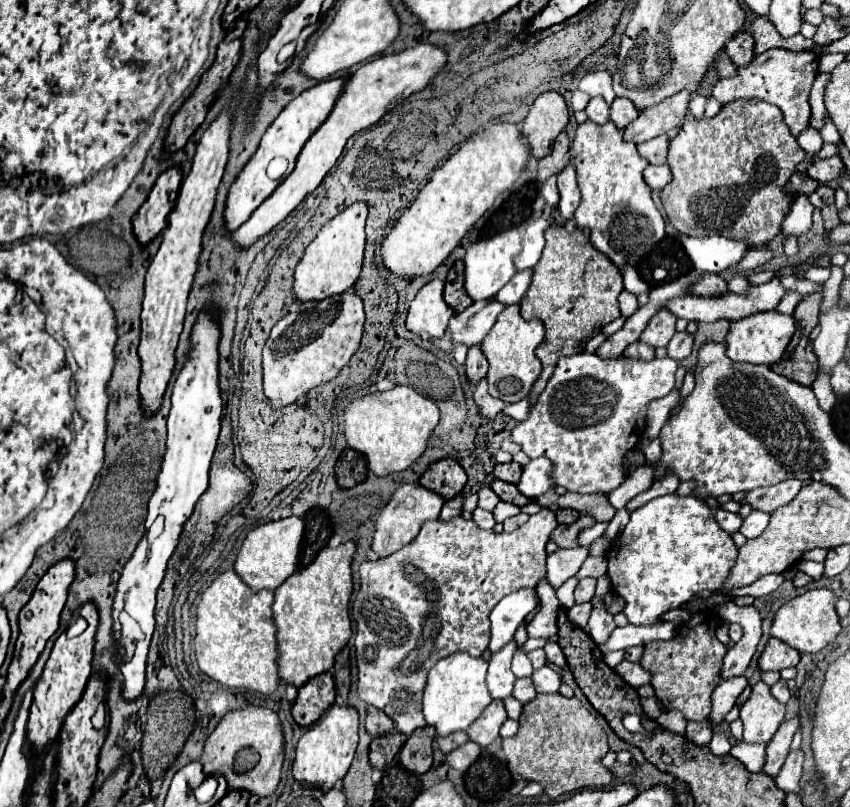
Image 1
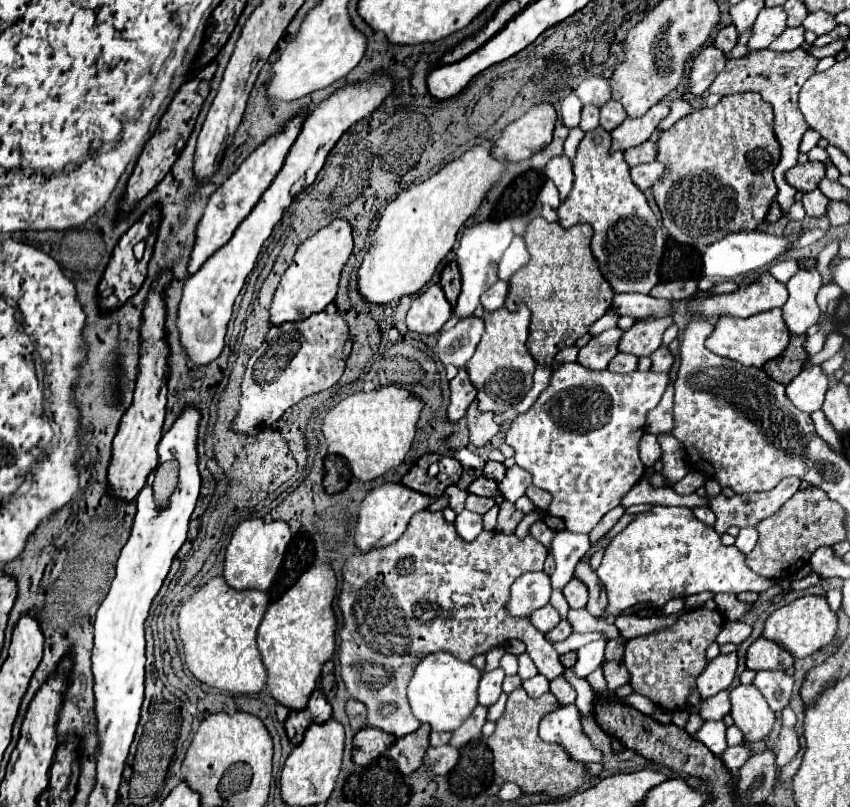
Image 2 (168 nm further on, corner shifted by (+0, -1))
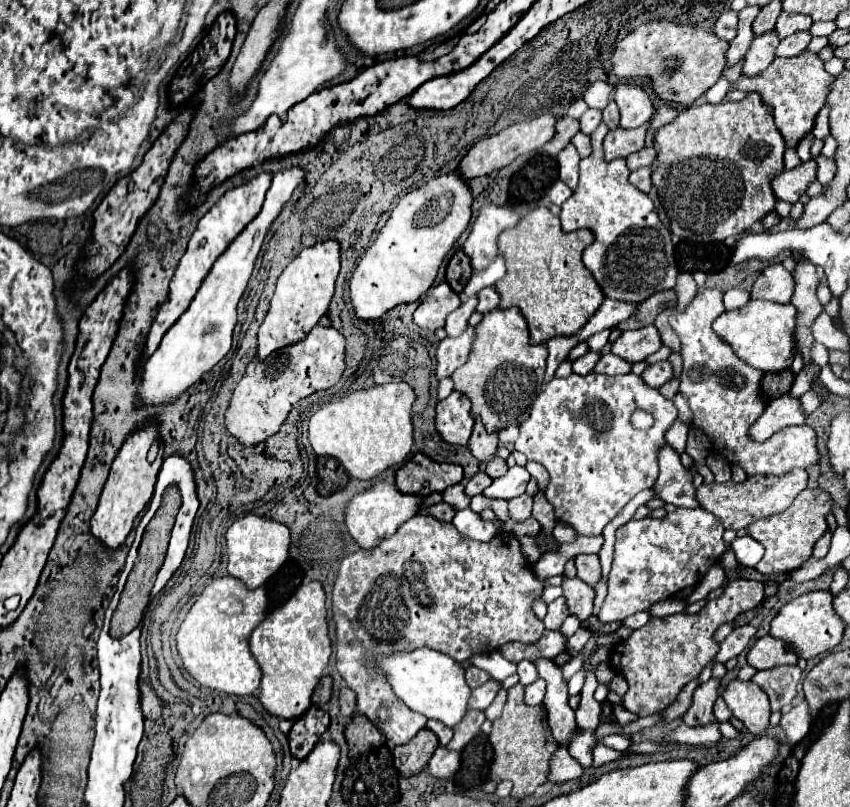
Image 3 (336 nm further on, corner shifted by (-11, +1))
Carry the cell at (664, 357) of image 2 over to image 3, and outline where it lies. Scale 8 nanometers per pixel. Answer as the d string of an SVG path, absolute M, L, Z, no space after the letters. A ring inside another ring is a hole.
M668 360L656 362L656 364L648 366L648 368L642 372L642 378L644 378L646 384L660 388L664 382L668 382L668 380L672 378L672 364L670 364Z

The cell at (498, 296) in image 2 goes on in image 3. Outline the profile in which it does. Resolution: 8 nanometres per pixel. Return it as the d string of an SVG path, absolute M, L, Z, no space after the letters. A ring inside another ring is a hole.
M488 286L488 288L482 288L482 290L480 290L480 304L478 304L478 308L476 308L478 312L482 312L482 314L492 312L492 310L498 308L498 304L500 304L500 294L498 294L496 288Z

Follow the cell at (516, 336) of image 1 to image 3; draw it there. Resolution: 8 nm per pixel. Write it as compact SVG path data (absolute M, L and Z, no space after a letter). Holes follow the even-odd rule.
M496 308L484 314L476 326L476 344L468 364L452 374L454 390L466 394L472 402L472 414L484 420L488 432L520 424L528 418L530 406L538 396L546 370L546 346L530 344L528 322L518 308Z

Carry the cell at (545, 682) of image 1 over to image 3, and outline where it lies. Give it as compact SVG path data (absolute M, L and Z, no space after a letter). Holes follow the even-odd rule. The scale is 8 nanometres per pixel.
M538 678L532 686L526 686L526 704L542 704L544 700L544 694L546 694L546 682L542 678Z

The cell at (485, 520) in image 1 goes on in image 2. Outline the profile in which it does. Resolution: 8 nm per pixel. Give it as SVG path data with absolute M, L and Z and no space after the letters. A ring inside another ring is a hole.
M463 510L461 514L457 514L457 518L455 518L455 530L457 530L457 534L465 540L465 542L471 542L471 540L475 540L479 534L481 534L481 530L483 530L483 516L479 516L479 514L475 514L475 512L469 512L469 510Z

